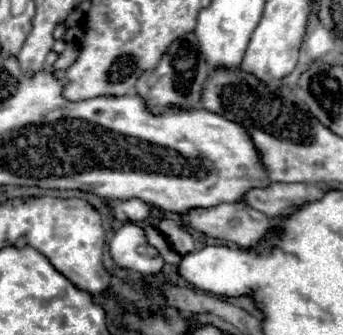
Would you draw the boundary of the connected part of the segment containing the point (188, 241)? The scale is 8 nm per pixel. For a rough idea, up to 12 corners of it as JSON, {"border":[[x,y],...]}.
{"border":[[161,218],[155,228],[177,254],[195,250],[195,238],[177,218]]}

